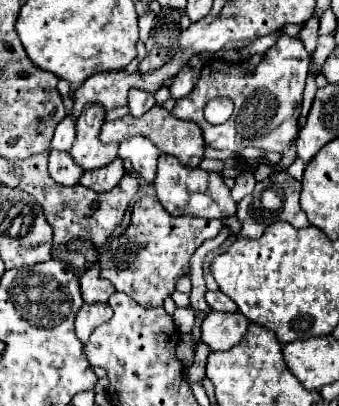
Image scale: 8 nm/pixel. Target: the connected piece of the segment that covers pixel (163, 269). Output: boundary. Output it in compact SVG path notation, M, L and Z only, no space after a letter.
M146 194L132 206L132 218L130 218L128 228L118 238L112 238L104 246L104 254L100 254L100 260L98 260L100 278L112 282L118 292L130 294L144 308L162 306L164 298L174 294L176 280L190 274L190 256L196 252L196 248L202 242L206 242L208 238L218 236L222 228L224 228L222 222L216 222L216 220L204 220L204 218L192 218L192 216L184 216L184 218L170 216L160 206L158 198L154 194Z

